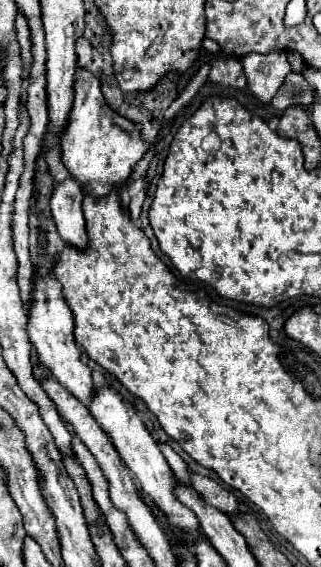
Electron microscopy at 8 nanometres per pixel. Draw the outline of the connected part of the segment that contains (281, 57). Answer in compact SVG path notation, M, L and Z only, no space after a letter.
M281 50L269 54L247 54L243 58L243 70L251 92L263 102L269 102L275 96L283 78L291 72L287 54Z

